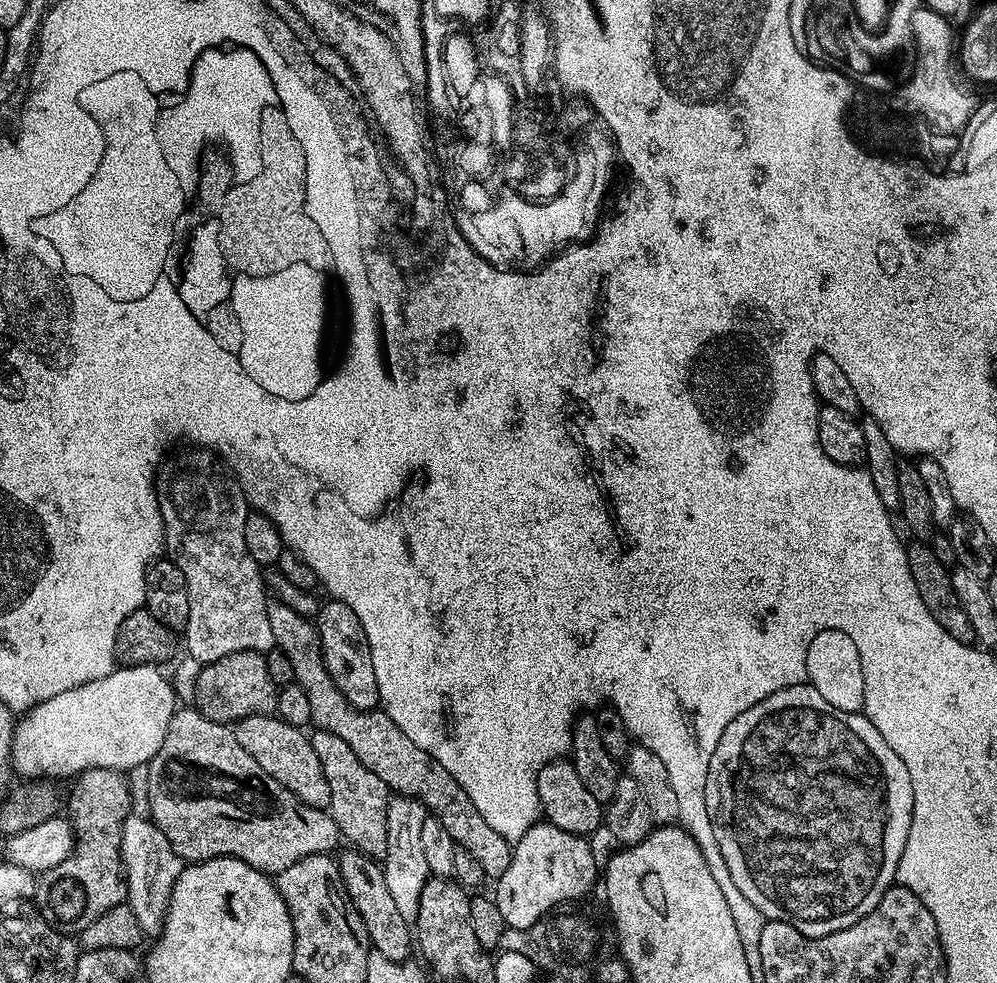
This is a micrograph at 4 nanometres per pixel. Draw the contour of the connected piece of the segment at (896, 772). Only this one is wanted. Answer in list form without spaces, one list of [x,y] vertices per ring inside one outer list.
[[[809,683],[786,686],[786,690],[778,690],[766,698],[762,698],[762,702],[742,710],[742,714],[738,714],[738,718],[734,718],[734,722],[730,722],[726,726],[722,738],[718,738],[718,750],[714,750],[714,758],[710,758],[710,774],[706,774],[706,794],[704,797],[706,798],[706,814],[710,814],[710,822],[714,826],[714,838],[718,838],[718,846],[722,846],[722,858],[726,858],[726,870],[730,870],[730,878],[734,878],[734,886],[738,886],[738,890],[742,890],[743,896],[750,902],[754,902],[754,906],[758,906],[758,910],[762,910],[762,914],[768,920],[786,922],[790,926],[794,926],[794,930],[810,937],[825,936],[826,934],[834,934],[838,930],[846,930],[846,926],[854,926],[854,922],[858,922],[858,918],[866,918],[866,914],[870,914],[870,910],[874,910],[874,906],[878,906],[882,894],[886,894],[886,890],[893,887],[898,862],[902,858],[902,850],[906,846],[906,838],[910,834],[910,822],[914,814],[914,786],[910,786],[910,770],[906,770],[906,762],[902,762],[902,758],[898,758],[898,754],[894,754],[894,750],[890,750],[886,738],[882,738],[882,734],[878,734],[878,730],[874,730],[874,722],[860,712],[847,712],[846,710],[838,710],[838,706],[830,706],[830,702],[826,702],[826,698],[822,698],[822,694],[818,694],[818,690],[814,690]]]

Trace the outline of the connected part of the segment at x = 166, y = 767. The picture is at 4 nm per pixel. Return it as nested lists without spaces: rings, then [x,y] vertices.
[[[177,707],[158,754],[146,765],[147,815],[185,862],[233,856],[254,870],[275,874],[298,858],[328,854],[342,837],[331,812],[306,806],[274,782],[238,743],[229,725],[206,718],[195,707]]]

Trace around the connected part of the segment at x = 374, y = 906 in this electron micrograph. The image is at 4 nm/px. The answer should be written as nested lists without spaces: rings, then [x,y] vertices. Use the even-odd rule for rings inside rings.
[[[355,850],[347,851],[338,856],[342,882],[346,886],[346,894],[354,910],[358,910],[366,926],[371,947],[385,958],[407,961],[411,957],[408,955],[414,952],[414,932],[409,921],[402,918],[394,897],[390,895],[383,867],[371,856]]]

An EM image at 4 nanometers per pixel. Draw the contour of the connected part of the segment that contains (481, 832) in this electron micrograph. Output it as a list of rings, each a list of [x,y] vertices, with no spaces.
[[[277,598],[269,599],[268,617],[270,618],[270,630],[274,630],[276,647],[282,650],[282,654],[286,654],[286,658],[290,658],[290,666],[294,666],[295,684],[302,686],[302,690],[306,690],[306,699],[310,701],[312,724],[330,734],[338,734],[338,738],[344,739],[350,745],[350,750],[354,750],[354,755],[362,761],[362,766],[366,766],[366,770],[374,770],[374,774],[378,774],[378,778],[382,778],[382,782],[386,782],[386,786],[393,793],[410,796],[412,799],[420,801],[424,805],[427,815],[436,816],[438,822],[442,822],[442,826],[446,826],[446,831],[450,833],[450,838],[455,842],[457,848],[470,850],[470,854],[474,854],[474,858],[478,858],[478,862],[482,862],[485,877],[499,878],[502,874],[506,874],[506,866],[510,866],[513,845],[506,838],[502,838],[502,834],[498,834],[498,830],[492,829],[486,823],[486,818],[482,818],[482,814],[478,814],[474,802],[470,802],[470,794],[466,794],[466,790],[462,790],[462,786],[454,778],[454,774],[450,774],[450,770],[446,770],[446,766],[442,766],[430,754],[426,754],[426,750],[422,750],[422,746],[414,746],[414,742],[410,742],[410,738],[406,738],[406,734],[402,734],[402,730],[398,730],[398,726],[394,726],[392,719],[383,710],[363,712],[350,706],[350,702],[346,702],[346,698],[342,698],[342,690],[338,690],[338,686],[334,686],[334,678],[330,678],[324,665],[322,646],[315,623],[309,617],[298,614],[297,610],[284,605]]]

